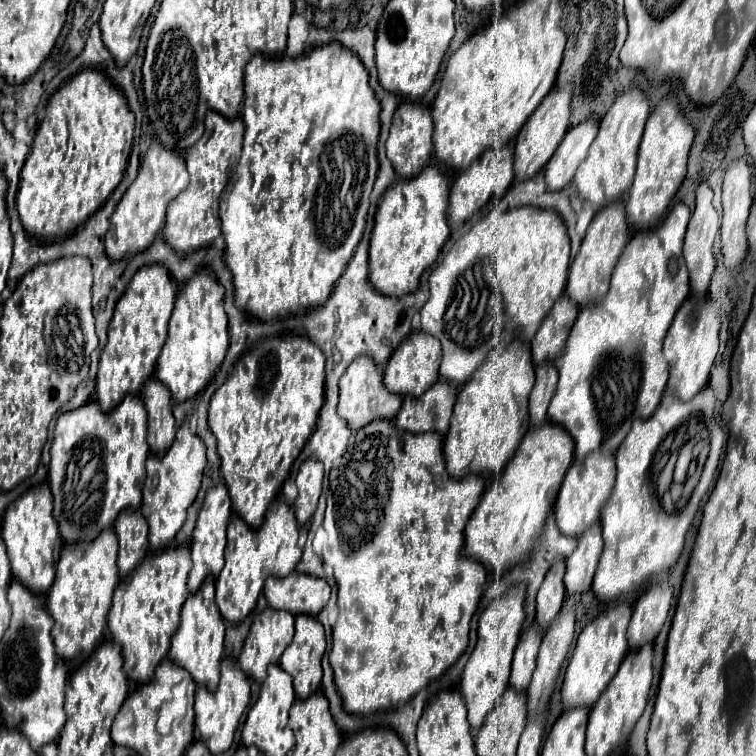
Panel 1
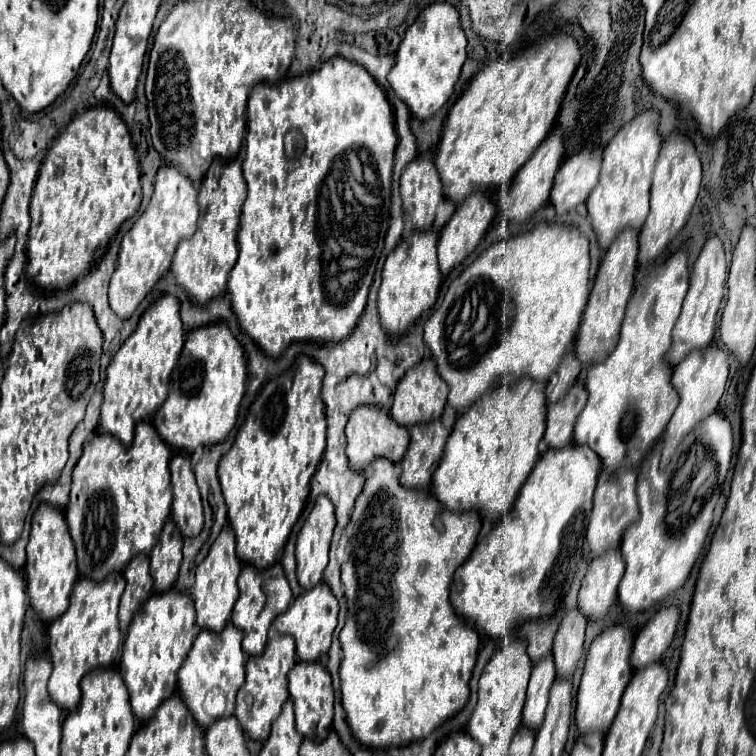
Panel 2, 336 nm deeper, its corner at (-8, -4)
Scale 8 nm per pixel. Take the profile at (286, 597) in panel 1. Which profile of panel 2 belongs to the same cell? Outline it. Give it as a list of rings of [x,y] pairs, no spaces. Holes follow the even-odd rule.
[[[318,583],[316,587],[304,591],[284,613],[280,613],[274,619],[274,627],[278,629],[278,633],[294,637],[298,659],[314,661],[326,655],[326,651],[330,649],[332,633],[336,629],[336,619],[338,619],[338,601],[326,583]]]

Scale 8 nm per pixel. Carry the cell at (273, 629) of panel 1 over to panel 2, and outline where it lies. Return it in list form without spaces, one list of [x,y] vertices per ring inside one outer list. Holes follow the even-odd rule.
[[[276,637],[270,641],[262,655],[252,655],[246,661],[246,683],[240,687],[236,695],[236,719],[240,721],[242,729],[252,739],[266,739],[270,733],[272,723],[278,719],[284,701],[288,699],[288,671],[296,665],[294,653],[294,639],[292,637]]]

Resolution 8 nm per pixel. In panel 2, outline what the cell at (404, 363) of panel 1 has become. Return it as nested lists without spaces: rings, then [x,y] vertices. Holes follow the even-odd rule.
[[[432,357],[422,359],[412,369],[408,369],[404,373],[404,377],[398,381],[394,397],[392,397],[394,403],[390,407],[390,415],[398,425],[404,425],[404,427],[410,427],[416,423],[430,423],[440,417],[440,413],[446,405],[446,395],[448,395],[448,385],[438,375],[434,359]]]

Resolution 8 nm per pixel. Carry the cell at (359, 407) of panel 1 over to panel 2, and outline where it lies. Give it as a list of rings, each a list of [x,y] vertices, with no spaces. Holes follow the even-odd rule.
[[[358,405],[350,413],[350,419],[346,423],[346,439],[348,439],[346,453],[348,453],[350,465],[354,465],[354,469],[366,469],[376,457],[388,457],[394,463],[398,463],[408,449],[410,433],[406,427],[394,423],[386,409],[374,407],[374,405]]]

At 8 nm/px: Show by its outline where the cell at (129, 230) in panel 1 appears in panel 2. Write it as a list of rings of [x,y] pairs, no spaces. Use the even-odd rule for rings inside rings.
[[[162,165],[158,169],[152,199],[146,211],[124,235],[116,271],[110,279],[110,307],[120,319],[128,319],[140,305],[140,301],[148,295],[148,291],[154,287],[154,283],[170,269],[178,241],[194,233],[198,221],[196,195],[198,191],[194,189],[192,181],[178,169],[174,169],[174,165]]]

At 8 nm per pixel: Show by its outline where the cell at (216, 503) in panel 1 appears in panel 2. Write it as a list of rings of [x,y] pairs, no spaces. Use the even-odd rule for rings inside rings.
[[[226,525],[218,539],[212,543],[208,555],[204,561],[196,567],[196,583],[190,591],[196,603],[196,625],[200,629],[210,629],[210,631],[220,631],[224,629],[226,621],[230,619],[232,607],[238,599],[238,587],[236,587],[236,577],[242,569],[242,561],[236,555],[236,543],[234,543],[234,531],[230,525]]]

